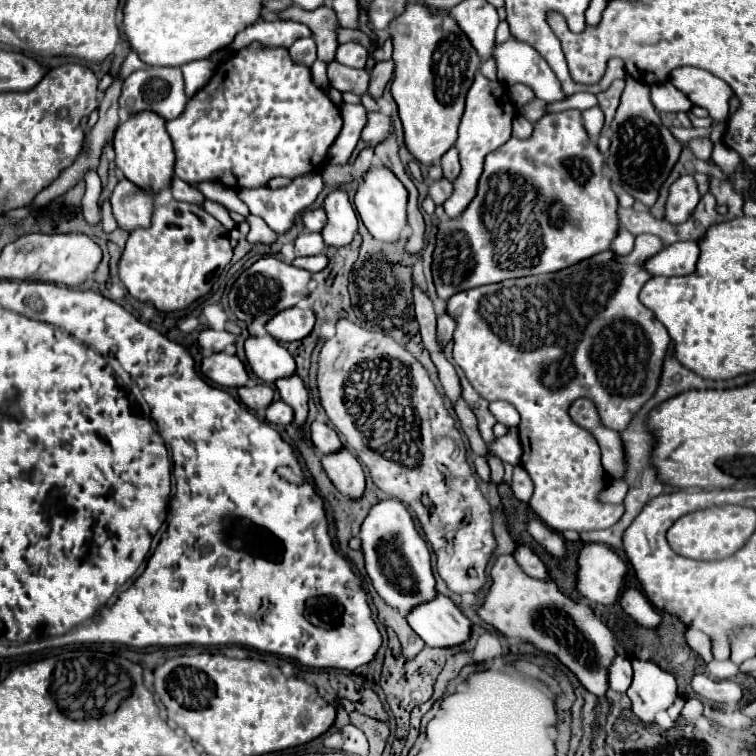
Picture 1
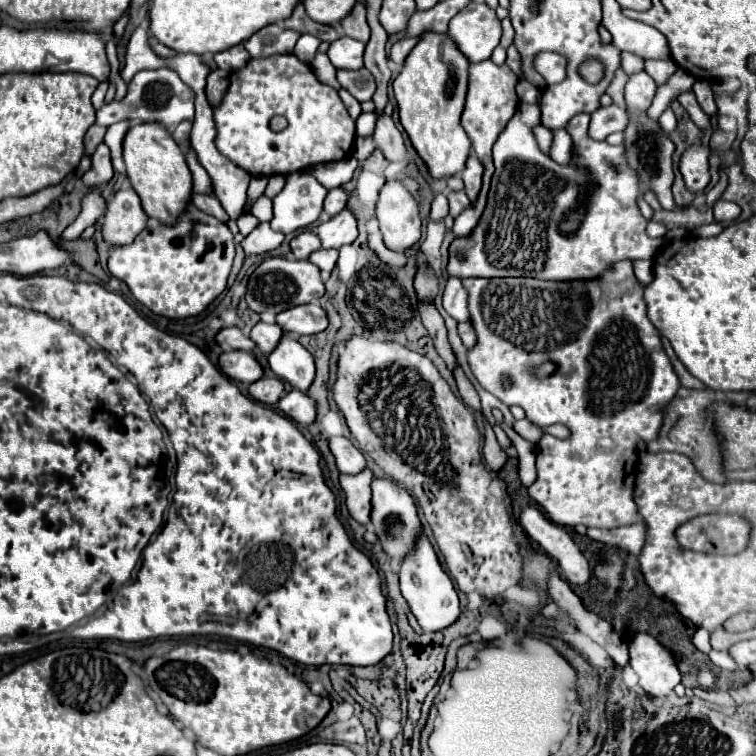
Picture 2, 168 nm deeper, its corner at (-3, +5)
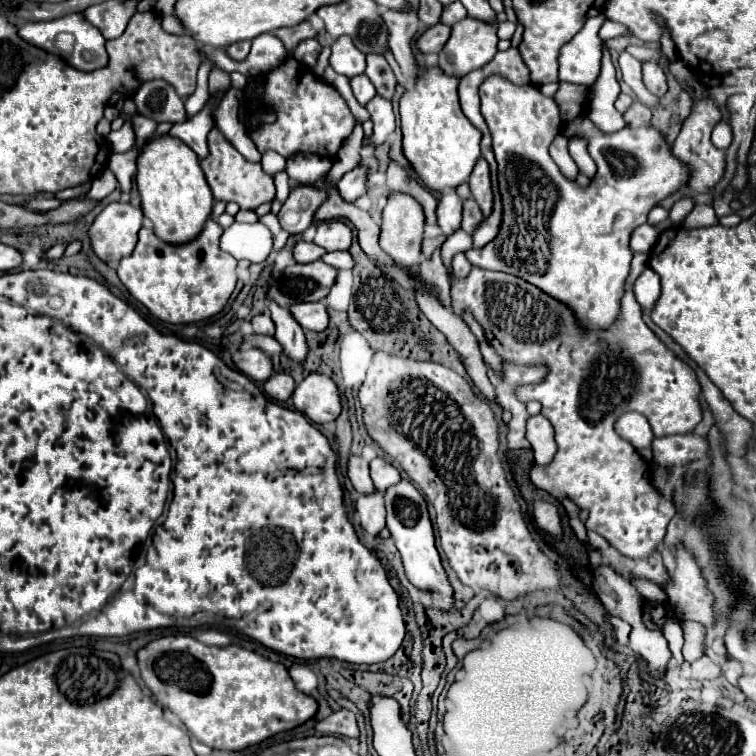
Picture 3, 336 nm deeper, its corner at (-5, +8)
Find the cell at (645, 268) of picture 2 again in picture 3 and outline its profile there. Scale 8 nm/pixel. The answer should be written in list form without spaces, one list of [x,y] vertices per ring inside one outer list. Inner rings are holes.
[[[645,268],[645,272],[635,280],[633,292],[643,310],[649,310],[659,298],[659,274],[651,268]]]

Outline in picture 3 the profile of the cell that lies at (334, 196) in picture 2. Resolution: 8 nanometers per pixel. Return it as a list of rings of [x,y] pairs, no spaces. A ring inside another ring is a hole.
[[[357,166],[351,172],[347,172],[339,182],[337,182],[337,192],[345,202],[353,202],[359,194],[365,190],[365,174],[367,170]]]

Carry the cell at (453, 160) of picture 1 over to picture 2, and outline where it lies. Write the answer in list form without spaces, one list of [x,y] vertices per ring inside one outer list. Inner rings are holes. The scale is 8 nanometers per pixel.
[[[471,153],[467,159],[467,165],[465,165],[465,171],[461,173],[461,179],[465,183],[465,193],[471,199],[471,203],[477,201],[477,195],[481,191],[481,177],[483,177],[483,167],[481,167],[477,155]]]

